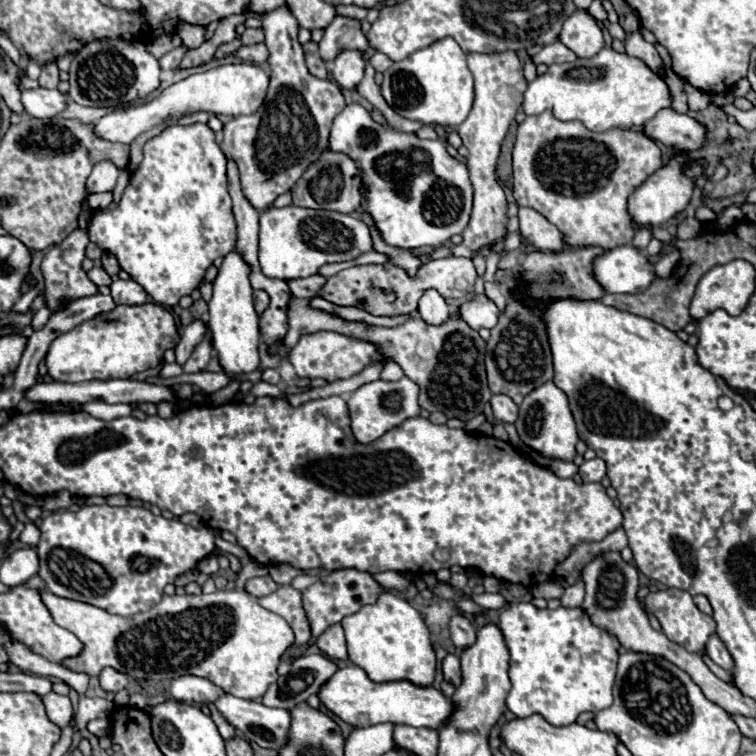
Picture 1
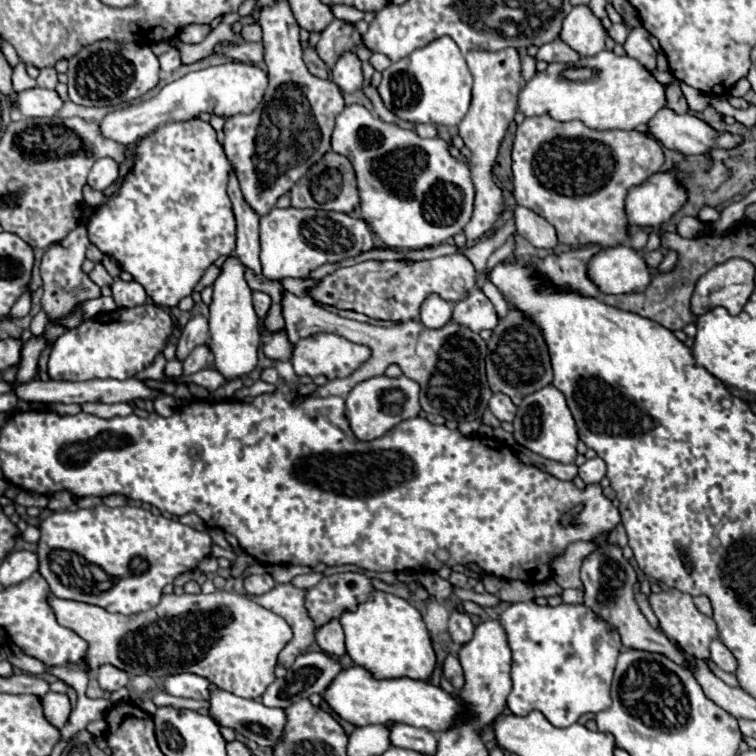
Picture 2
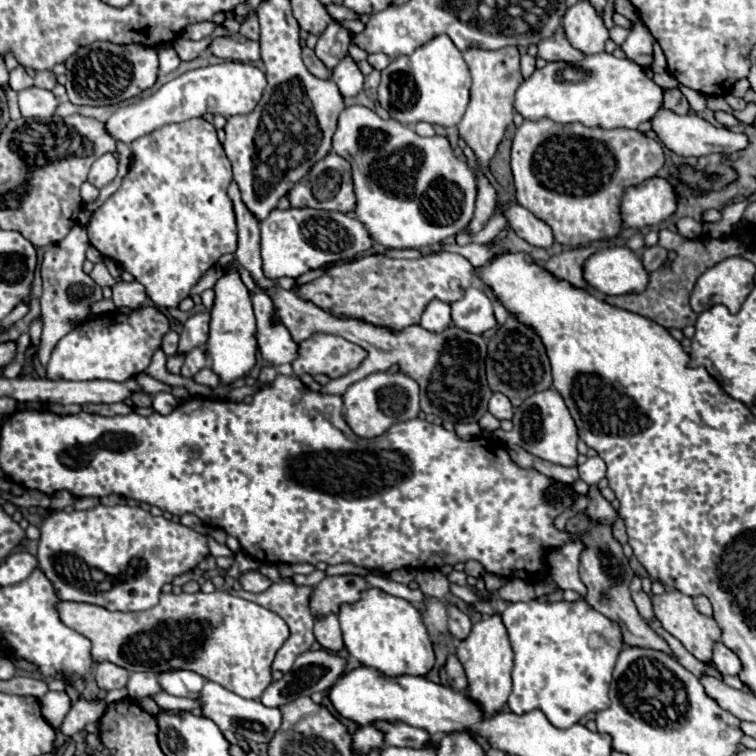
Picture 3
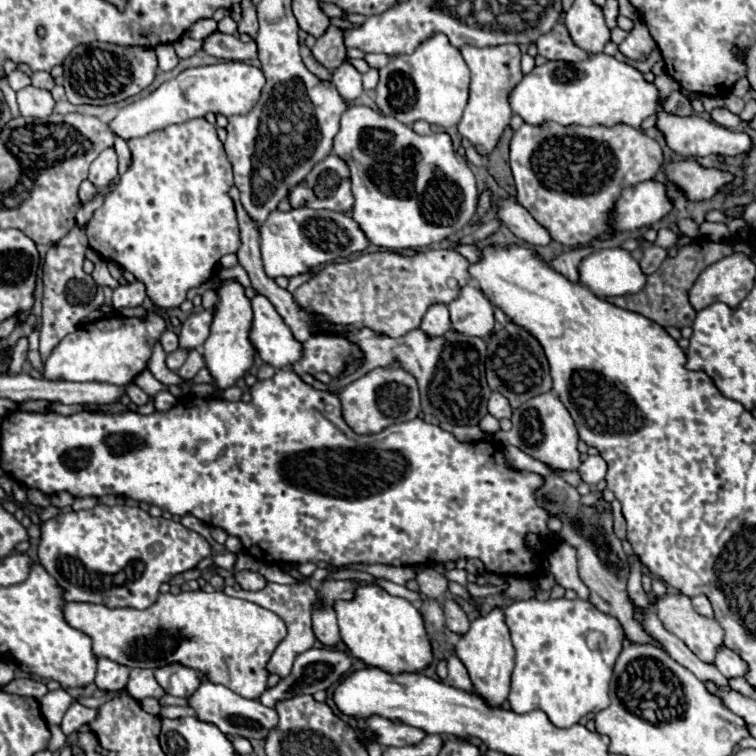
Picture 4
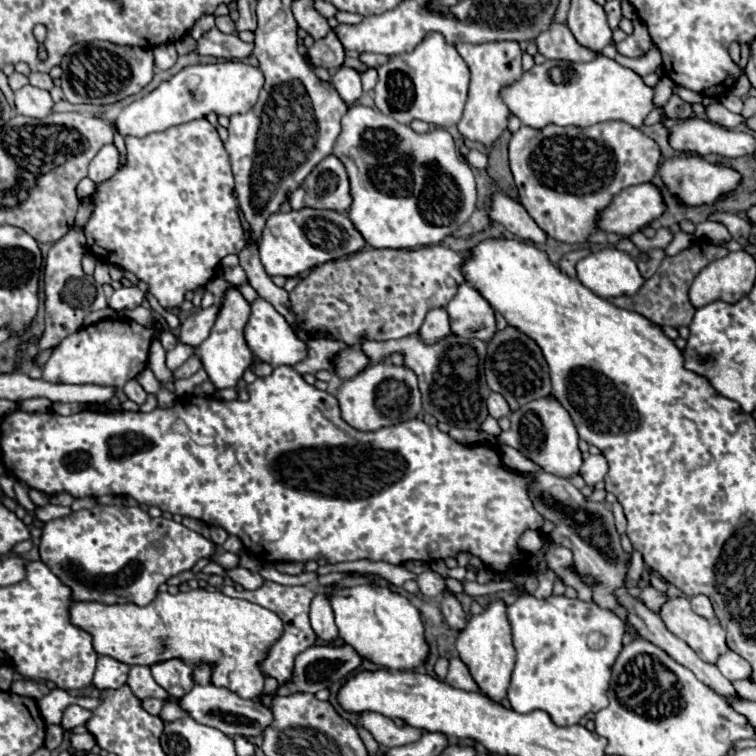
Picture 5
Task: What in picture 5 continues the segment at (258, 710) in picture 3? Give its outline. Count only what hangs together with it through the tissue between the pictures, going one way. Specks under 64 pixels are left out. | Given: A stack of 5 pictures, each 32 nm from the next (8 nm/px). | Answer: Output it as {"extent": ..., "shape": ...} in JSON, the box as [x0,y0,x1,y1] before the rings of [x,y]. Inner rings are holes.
{"extent":[178,684,272,738],"shape":[[[214,684],[194,686],[188,694],[178,698],[178,706],[192,720],[196,720],[198,724],[206,724],[206,726],[218,728],[220,732],[224,732],[228,736],[236,736],[236,734],[244,736],[244,738],[258,736],[258,734],[264,732],[264,728],[268,724],[272,724],[270,708],[262,706],[258,700],[240,700],[240,696],[232,696],[232,692],[228,692],[226,688],[216,688]]]}

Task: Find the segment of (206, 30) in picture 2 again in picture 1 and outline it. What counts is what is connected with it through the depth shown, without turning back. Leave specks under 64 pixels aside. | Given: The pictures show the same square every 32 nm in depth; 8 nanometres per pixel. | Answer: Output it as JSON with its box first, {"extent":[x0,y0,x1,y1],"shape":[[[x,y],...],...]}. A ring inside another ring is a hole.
{"extent":[176,24,206,48],"shape":[[[180,24],[176,34],[182,38],[182,44],[188,48],[196,48],[204,42],[206,26],[194,26],[194,24]]]}

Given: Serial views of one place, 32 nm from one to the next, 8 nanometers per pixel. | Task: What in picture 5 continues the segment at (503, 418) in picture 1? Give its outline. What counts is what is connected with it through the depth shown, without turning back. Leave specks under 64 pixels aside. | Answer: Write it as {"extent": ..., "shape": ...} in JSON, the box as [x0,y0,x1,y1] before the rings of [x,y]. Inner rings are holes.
{"extent":[488,392,510,418],"shape":[[[492,392],[488,396],[488,412],[492,418],[500,418],[500,416],[508,416],[510,414],[510,408],[508,408],[508,402],[504,400],[504,396]]]}

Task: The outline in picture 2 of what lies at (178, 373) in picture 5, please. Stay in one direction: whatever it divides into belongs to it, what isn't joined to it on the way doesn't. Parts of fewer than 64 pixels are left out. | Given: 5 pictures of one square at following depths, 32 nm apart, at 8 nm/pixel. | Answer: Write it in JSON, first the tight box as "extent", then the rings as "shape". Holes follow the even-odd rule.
{"extent":[184,346,210,376],"shape":[[[198,346],[190,352],[190,356],[184,360],[184,376],[190,376],[202,368],[206,368],[210,362],[210,352],[208,352],[208,346]]]}

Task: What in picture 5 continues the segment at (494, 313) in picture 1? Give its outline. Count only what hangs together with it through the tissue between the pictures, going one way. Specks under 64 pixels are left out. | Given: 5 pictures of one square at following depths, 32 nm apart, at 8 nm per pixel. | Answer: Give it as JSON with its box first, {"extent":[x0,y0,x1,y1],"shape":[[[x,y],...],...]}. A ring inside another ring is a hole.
{"extent":[448,284,496,342],"shape":[[[460,284],[456,296],[448,302],[450,332],[462,338],[478,338],[490,342],[496,334],[496,318],[492,306],[468,284]]]}

